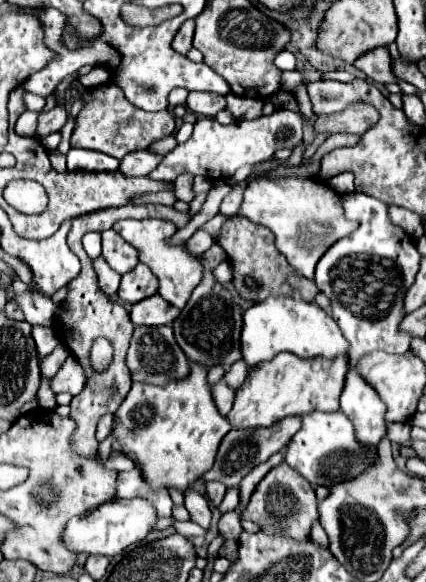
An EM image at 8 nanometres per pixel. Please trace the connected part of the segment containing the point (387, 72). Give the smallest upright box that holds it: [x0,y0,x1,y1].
[354,47,398,83]

